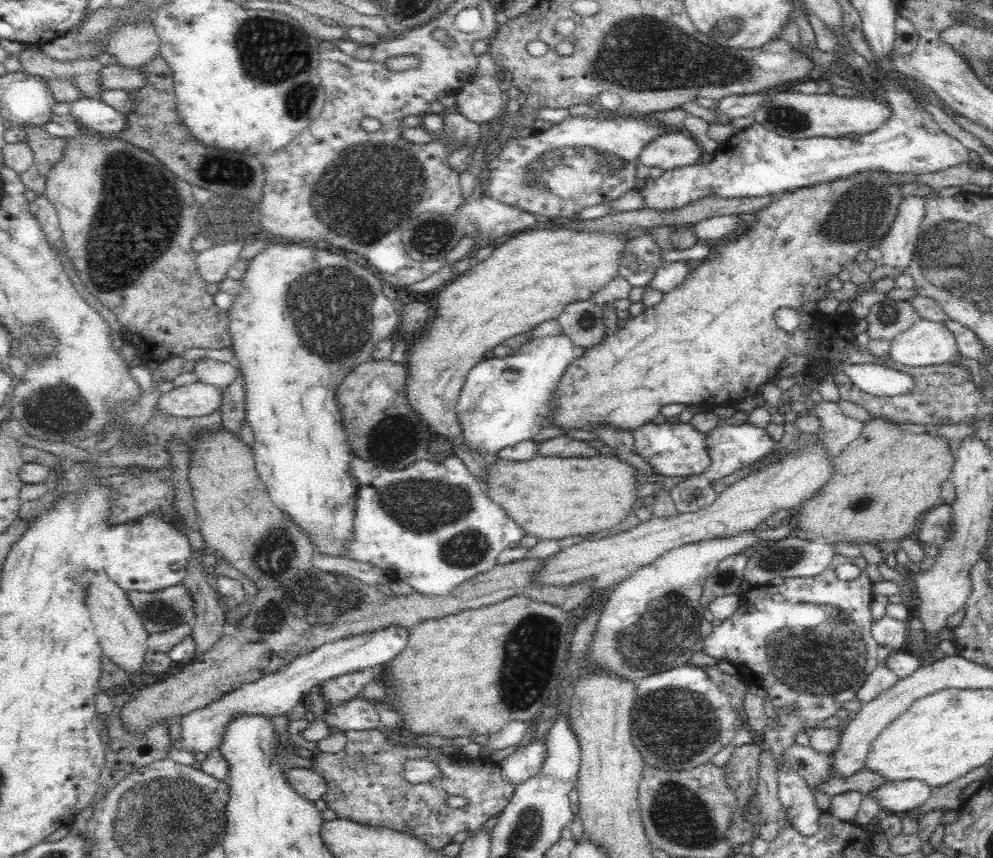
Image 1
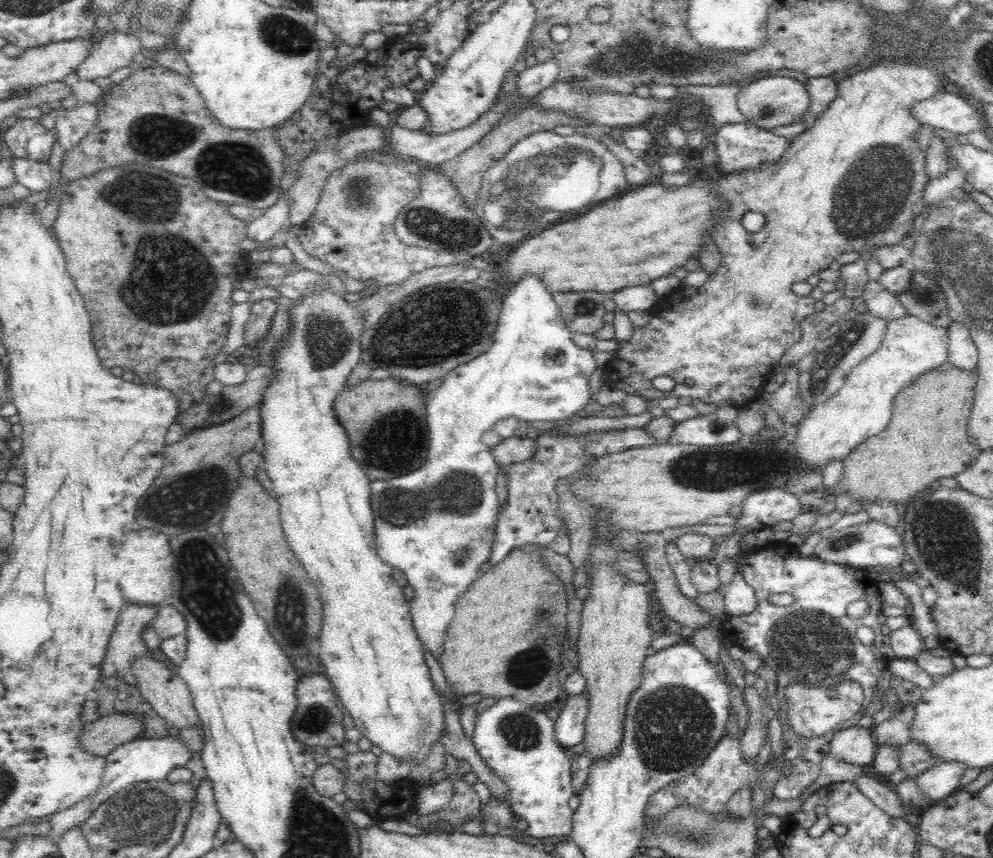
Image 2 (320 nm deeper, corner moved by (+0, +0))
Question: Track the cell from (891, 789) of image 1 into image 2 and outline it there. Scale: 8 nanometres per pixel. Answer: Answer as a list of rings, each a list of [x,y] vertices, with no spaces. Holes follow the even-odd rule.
[[[959,760],[939,761],[932,768],[919,774],[920,792],[932,802],[938,802],[962,788],[960,780],[969,769]]]

